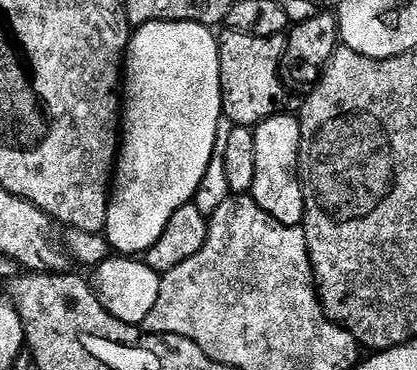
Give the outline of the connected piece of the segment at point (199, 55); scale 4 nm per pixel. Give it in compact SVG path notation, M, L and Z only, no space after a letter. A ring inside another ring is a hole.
M151 20L149 24L139 25L131 33L128 51L124 53L122 69L122 135L114 169L114 187L110 192L106 226L103 231L109 245L117 253L132 258L137 254L148 252L150 246L154 246L154 242L158 242L158 238L162 238L162 230L166 230L166 222L170 222L170 218L174 218L177 210L195 201L198 186L202 182L202 178L206 178L210 158L217 155L218 152L218 141L222 136L220 124L222 125L223 110L222 90L220 89L220 42L217 33L209 25L195 24L185 20Z

